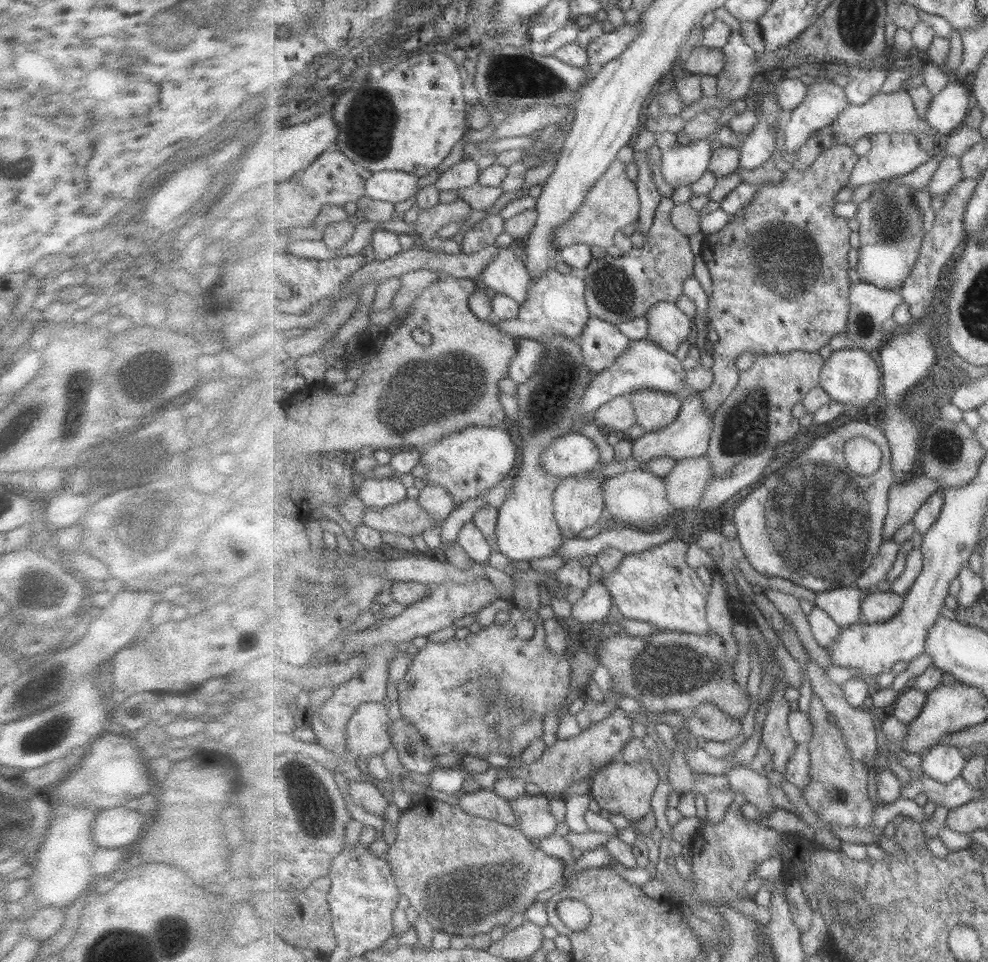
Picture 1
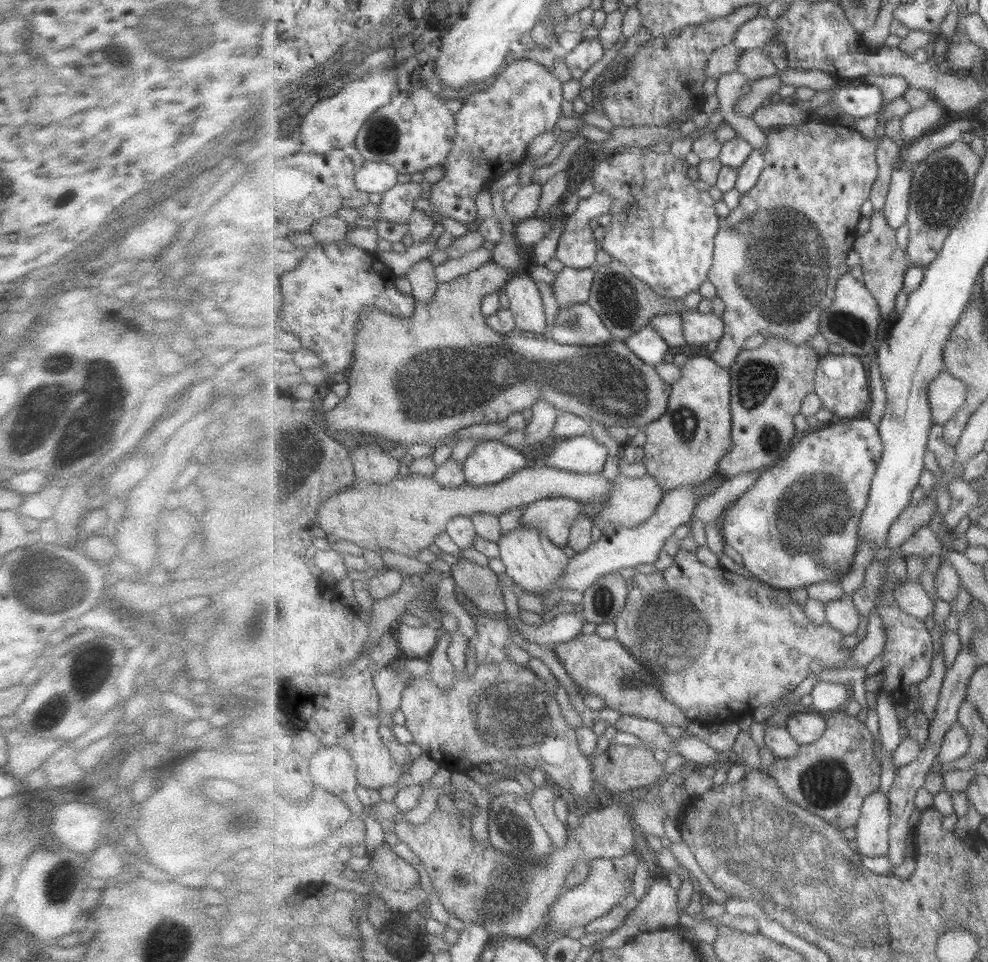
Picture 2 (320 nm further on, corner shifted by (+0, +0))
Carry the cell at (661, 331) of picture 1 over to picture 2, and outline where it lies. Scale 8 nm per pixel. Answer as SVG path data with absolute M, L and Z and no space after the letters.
M697 310L682 313L683 336L689 344L707 345L707 342L719 343L725 335L725 322L723 318L714 314L701 313Z

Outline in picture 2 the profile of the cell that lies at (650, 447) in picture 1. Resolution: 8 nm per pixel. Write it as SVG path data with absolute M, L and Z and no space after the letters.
M711 357L689 359L681 368L681 378L672 386L672 396L665 415L644 427L646 455L644 464L648 475L661 483L664 492L682 486L703 486L720 470L720 463L733 448L732 437L732 375Z

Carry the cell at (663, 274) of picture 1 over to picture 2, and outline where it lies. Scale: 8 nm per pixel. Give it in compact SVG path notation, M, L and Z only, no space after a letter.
M611 259L606 265L595 264L592 268L596 270L596 275L588 303L600 314L600 318L618 341L626 342L631 339L633 334L648 326L656 316L683 310L683 298L663 298L637 278L622 262Z

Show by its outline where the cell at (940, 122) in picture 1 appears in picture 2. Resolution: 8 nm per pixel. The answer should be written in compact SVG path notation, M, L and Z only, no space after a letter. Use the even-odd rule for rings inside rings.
M931 97L927 103L917 109L911 109L902 118L903 139L905 139L905 148L911 146L919 138L930 135L937 130L937 124L946 123L945 118L947 109ZM941 116L944 120L941 121Z

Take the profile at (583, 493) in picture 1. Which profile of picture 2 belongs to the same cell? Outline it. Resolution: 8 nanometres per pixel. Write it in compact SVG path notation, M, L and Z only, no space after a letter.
M545 498L523 508L519 525L543 530L559 547L568 545L570 530L583 515L581 504L572 498Z

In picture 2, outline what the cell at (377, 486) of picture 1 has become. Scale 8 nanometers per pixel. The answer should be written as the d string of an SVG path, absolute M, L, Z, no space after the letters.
M375 442L353 445L351 453L357 481L386 485L399 474L399 459L381 450Z

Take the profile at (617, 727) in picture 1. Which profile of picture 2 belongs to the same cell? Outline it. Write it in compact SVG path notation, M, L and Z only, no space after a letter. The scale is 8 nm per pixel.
M548 779L543 785L534 790L529 802L533 811L537 814L544 830L548 832L552 839L553 845L557 849L565 849L567 847L569 826L561 822L556 816L556 804L559 801L557 787Z

